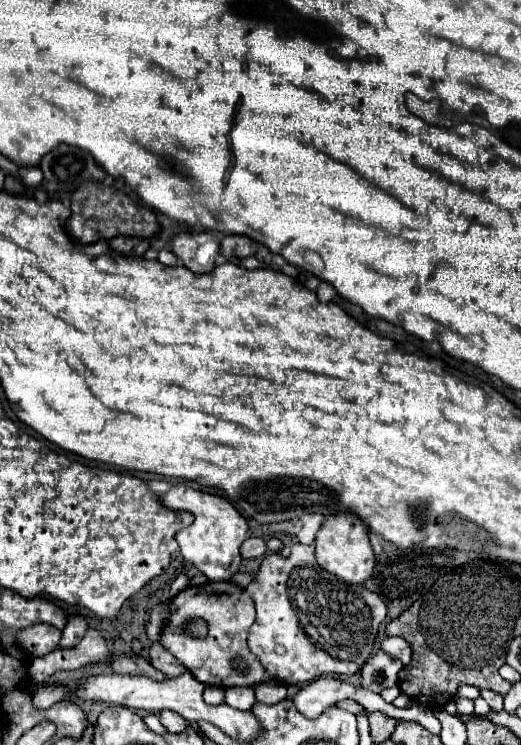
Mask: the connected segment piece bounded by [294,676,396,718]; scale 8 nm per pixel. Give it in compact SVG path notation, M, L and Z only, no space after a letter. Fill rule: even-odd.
M322 676L322 678L310 682L306 688L302 688L294 696L296 708L306 718L320 716L326 708L334 706L340 700L356 700L366 708L366 712L380 710L388 716L392 716L392 712L396 710L392 704L386 704L380 694L374 694L370 690L356 686L356 684L350 684L340 678L332 678L332 676Z

